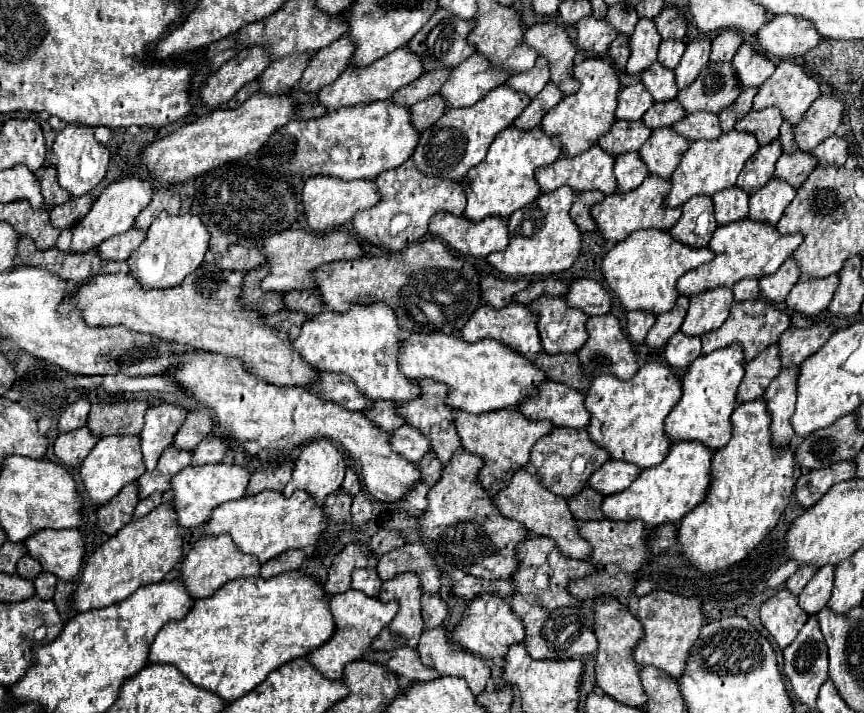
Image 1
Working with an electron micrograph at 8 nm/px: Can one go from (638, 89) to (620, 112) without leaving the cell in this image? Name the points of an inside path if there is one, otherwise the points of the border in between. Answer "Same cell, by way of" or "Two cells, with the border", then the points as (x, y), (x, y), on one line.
Same cell, by way of (627, 112)

